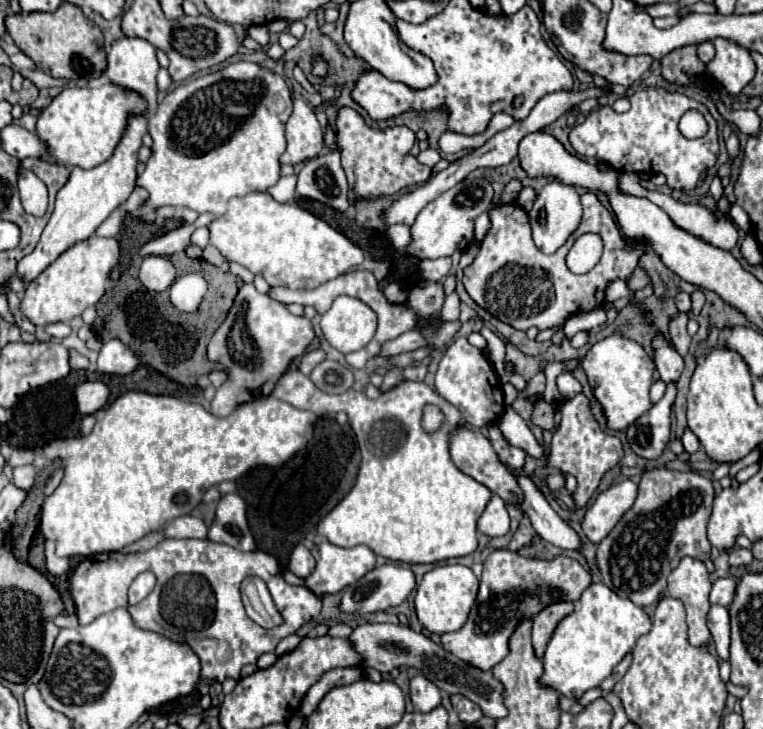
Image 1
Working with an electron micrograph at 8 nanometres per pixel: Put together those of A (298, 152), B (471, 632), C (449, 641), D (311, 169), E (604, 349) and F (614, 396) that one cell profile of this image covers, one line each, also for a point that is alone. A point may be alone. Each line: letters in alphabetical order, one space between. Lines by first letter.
A
B C
D
E F

